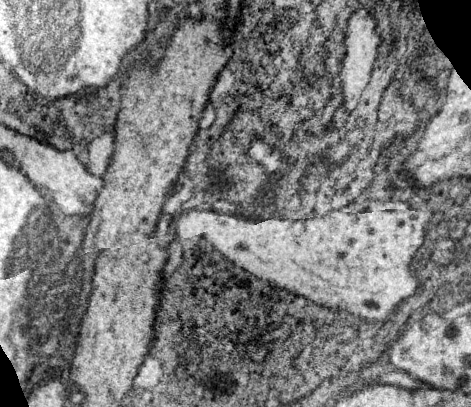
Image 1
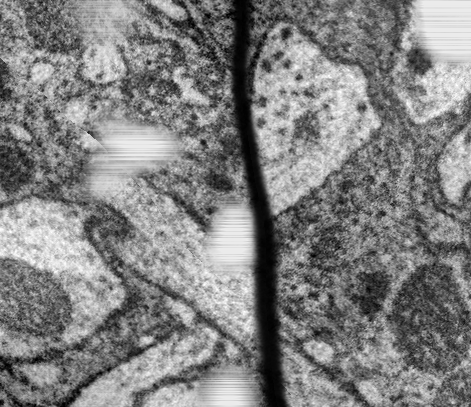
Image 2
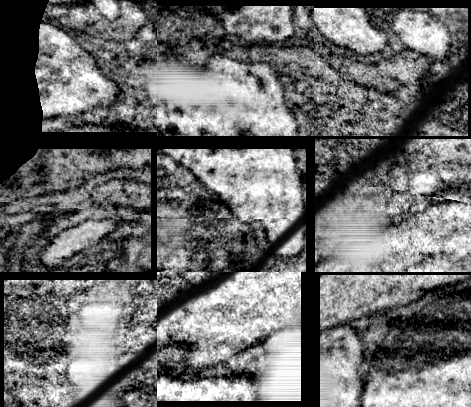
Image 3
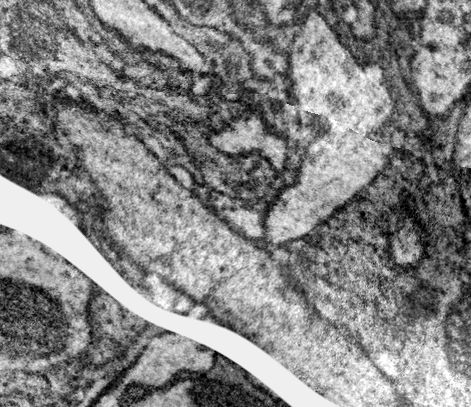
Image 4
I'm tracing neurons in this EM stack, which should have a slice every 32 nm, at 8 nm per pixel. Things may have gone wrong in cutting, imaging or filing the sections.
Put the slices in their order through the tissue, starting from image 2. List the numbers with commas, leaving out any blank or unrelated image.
2, 3, 1, 4

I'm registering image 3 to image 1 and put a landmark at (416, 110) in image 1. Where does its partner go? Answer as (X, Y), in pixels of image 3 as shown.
(56, 157)

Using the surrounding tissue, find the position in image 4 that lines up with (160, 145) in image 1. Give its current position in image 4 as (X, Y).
(190, 233)

